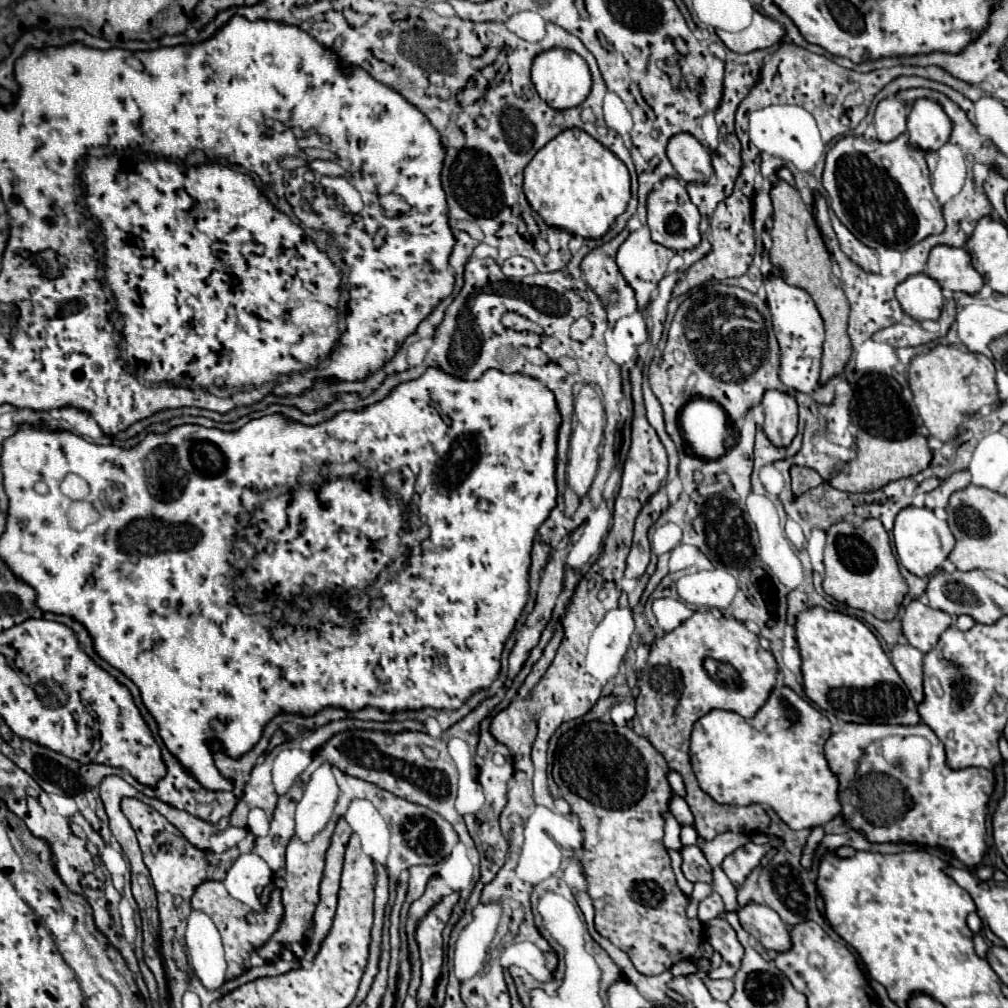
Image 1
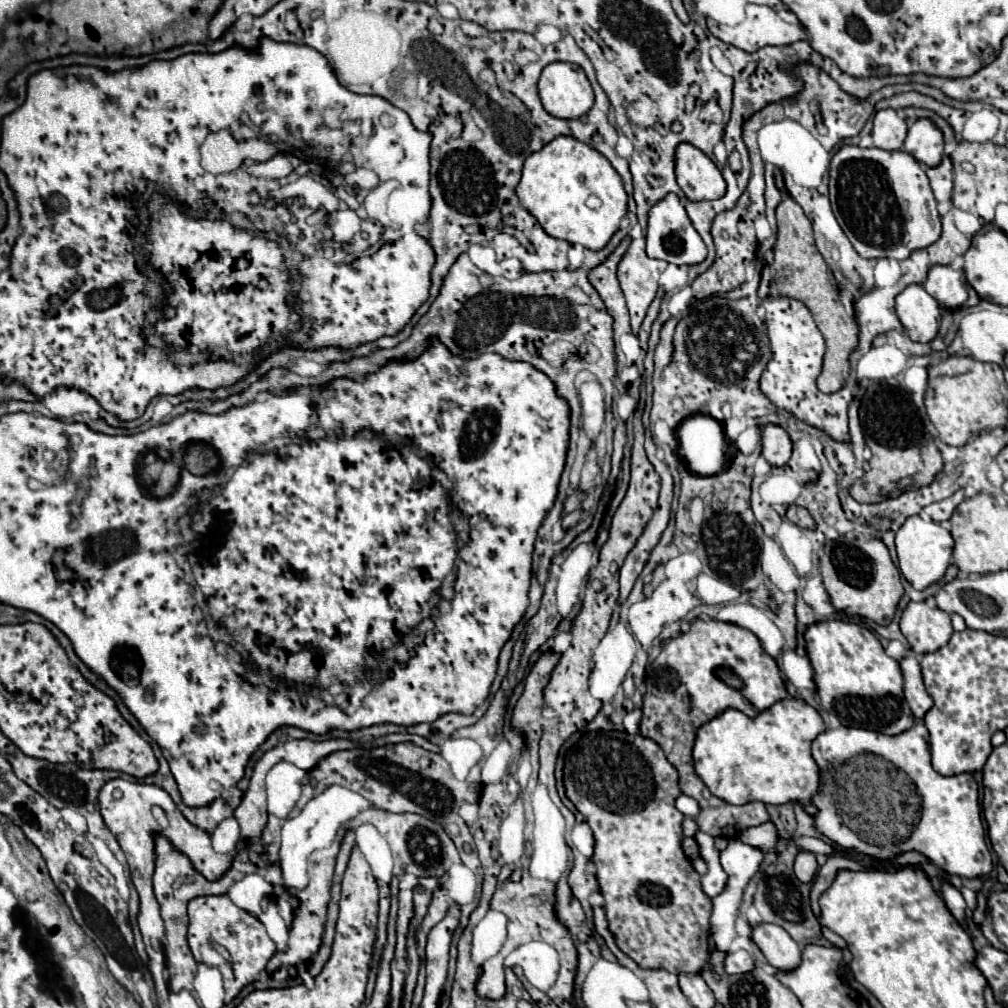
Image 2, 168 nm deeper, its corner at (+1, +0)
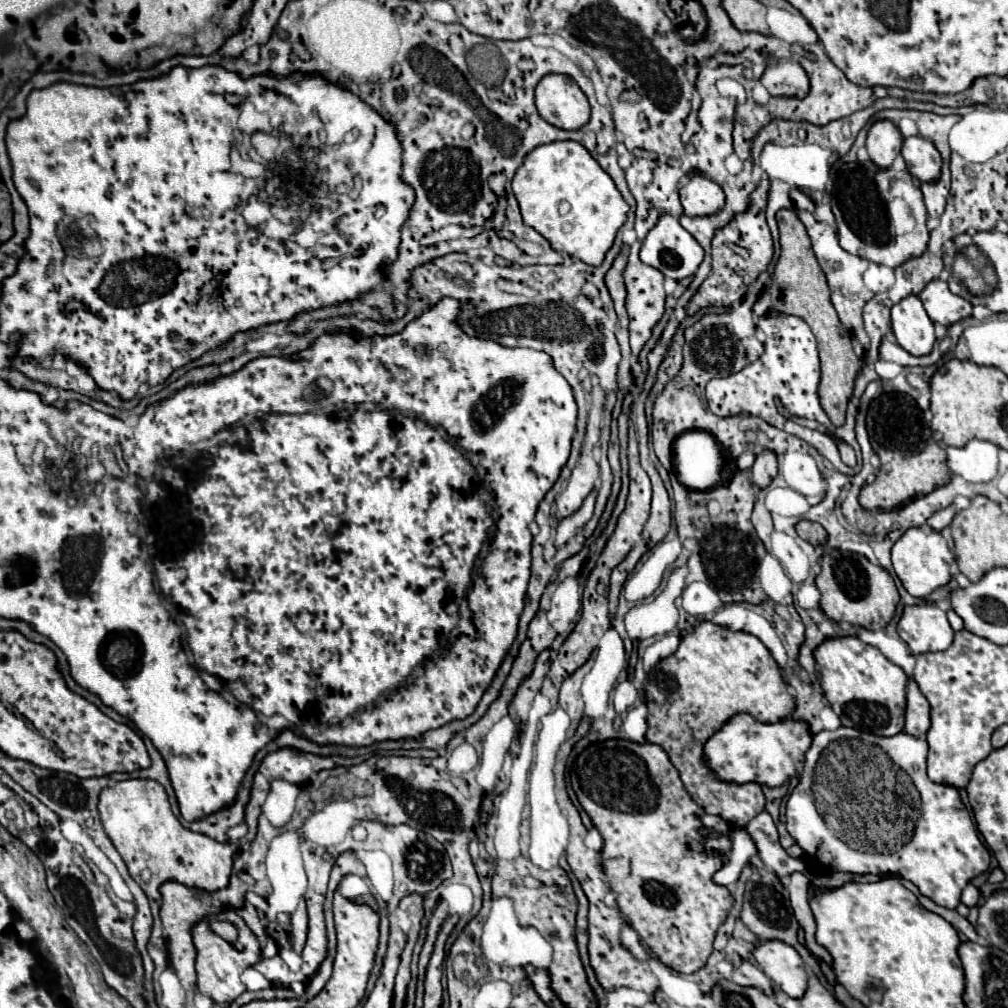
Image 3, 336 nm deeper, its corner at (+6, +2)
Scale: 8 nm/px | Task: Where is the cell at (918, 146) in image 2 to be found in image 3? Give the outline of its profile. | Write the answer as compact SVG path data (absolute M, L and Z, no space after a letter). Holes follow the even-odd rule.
M909 137L903 141L901 155L905 159L907 171L913 179L921 183L935 183L939 181L939 169L941 169L941 155L931 145L931 141L923 137Z

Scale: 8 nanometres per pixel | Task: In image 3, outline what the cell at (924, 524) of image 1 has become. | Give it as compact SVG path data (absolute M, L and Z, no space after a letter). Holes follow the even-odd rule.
M921 527L909 529L893 545L891 555L893 555L893 569L899 577L899 581L903 583L907 593L913 597L927 597L937 587L943 587L951 581L951 565L955 561L955 555L939 531L927 529L927 533L925 533L925 529L921 529Z

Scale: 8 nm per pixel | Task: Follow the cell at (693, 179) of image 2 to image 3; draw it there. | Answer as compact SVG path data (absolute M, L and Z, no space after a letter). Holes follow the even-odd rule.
M699 173L689 175L689 181L679 189L679 195L685 215L689 217L715 215L725 205L723 189Z

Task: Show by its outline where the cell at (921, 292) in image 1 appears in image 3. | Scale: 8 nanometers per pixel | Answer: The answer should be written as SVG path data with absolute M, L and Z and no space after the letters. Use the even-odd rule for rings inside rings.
M909 295L891 309L893 335L911 355L927 355L935 343L935 327L917 295Z

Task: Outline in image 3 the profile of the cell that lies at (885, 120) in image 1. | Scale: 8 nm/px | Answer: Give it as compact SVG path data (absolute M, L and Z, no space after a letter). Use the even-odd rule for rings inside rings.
M877 121L867 135L867 153L869 159L879 169L891 169L895 157L899 155L903 145L903 137L897 127L889 121Z

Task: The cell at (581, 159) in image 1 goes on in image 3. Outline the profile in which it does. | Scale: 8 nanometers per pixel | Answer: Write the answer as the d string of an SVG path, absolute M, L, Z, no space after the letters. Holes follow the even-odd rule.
M553 141L535 147L517 169L511 187L523 223L541 233L555 251L569 253L587 265L603 263L629 211L613 179L577 141Z

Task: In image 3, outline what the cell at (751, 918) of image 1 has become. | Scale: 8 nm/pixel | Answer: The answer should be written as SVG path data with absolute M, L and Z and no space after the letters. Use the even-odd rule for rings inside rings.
M767 941L755 947L755 959L765 975L789 997L799 999L807 991L807 971L799 953L781 941Z

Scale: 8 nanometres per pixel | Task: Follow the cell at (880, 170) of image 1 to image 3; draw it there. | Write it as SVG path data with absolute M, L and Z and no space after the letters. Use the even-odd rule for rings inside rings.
M871 161L843 163L835 175L833 213L839 227L841 247L857 257L891 269L903 265L911 257L921 257L927 249L927 211L919 185L907 171L879 171ZM899 225L911 225L909 231L899 231Z

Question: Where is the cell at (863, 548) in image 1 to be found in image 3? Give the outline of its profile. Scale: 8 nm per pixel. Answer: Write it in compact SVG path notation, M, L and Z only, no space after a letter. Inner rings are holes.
M831 549L823 555L821 573L815 583L821 591L821 611L833 623L845 621L853 627L879 631L893 619L899 603L899 591L885 569L873 565L857 553L847 553L841 549Z

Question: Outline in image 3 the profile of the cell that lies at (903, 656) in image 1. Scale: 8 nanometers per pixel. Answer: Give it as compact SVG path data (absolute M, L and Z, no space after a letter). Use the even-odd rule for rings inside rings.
M915 681L907 685L907 711L905 711L905 733L921 737L929 729L929 703L919 691Z

